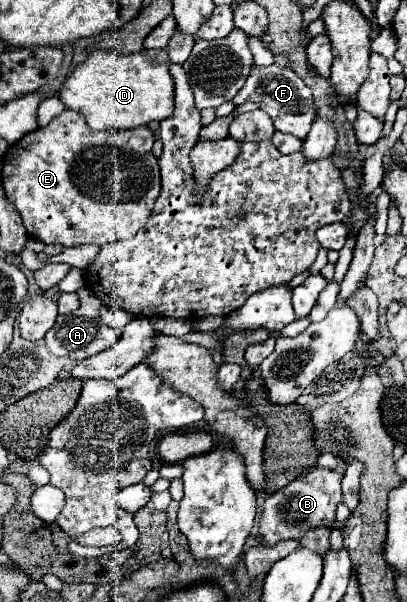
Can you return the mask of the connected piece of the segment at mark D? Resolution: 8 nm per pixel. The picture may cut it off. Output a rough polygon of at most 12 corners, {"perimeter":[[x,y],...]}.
{"perimeter":[[98,49],[60,89],[96,131],[174,113],[164,49]]}

